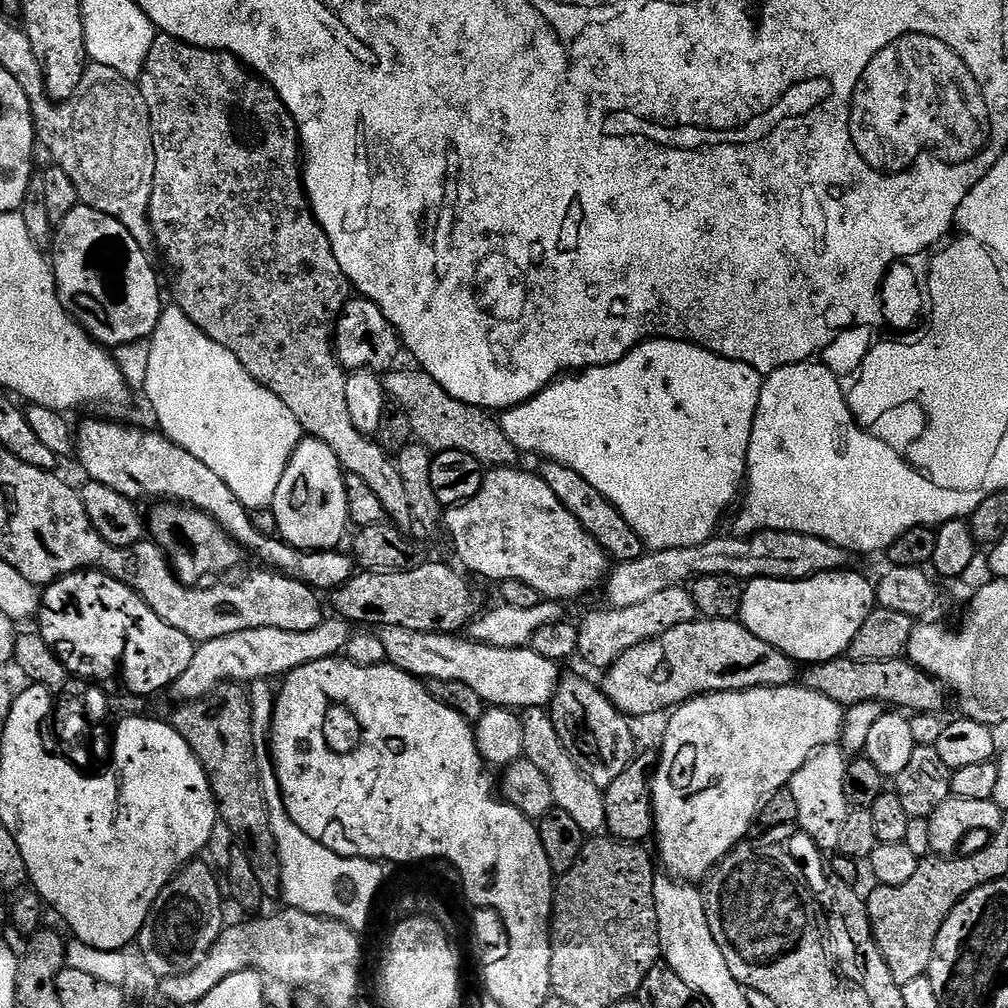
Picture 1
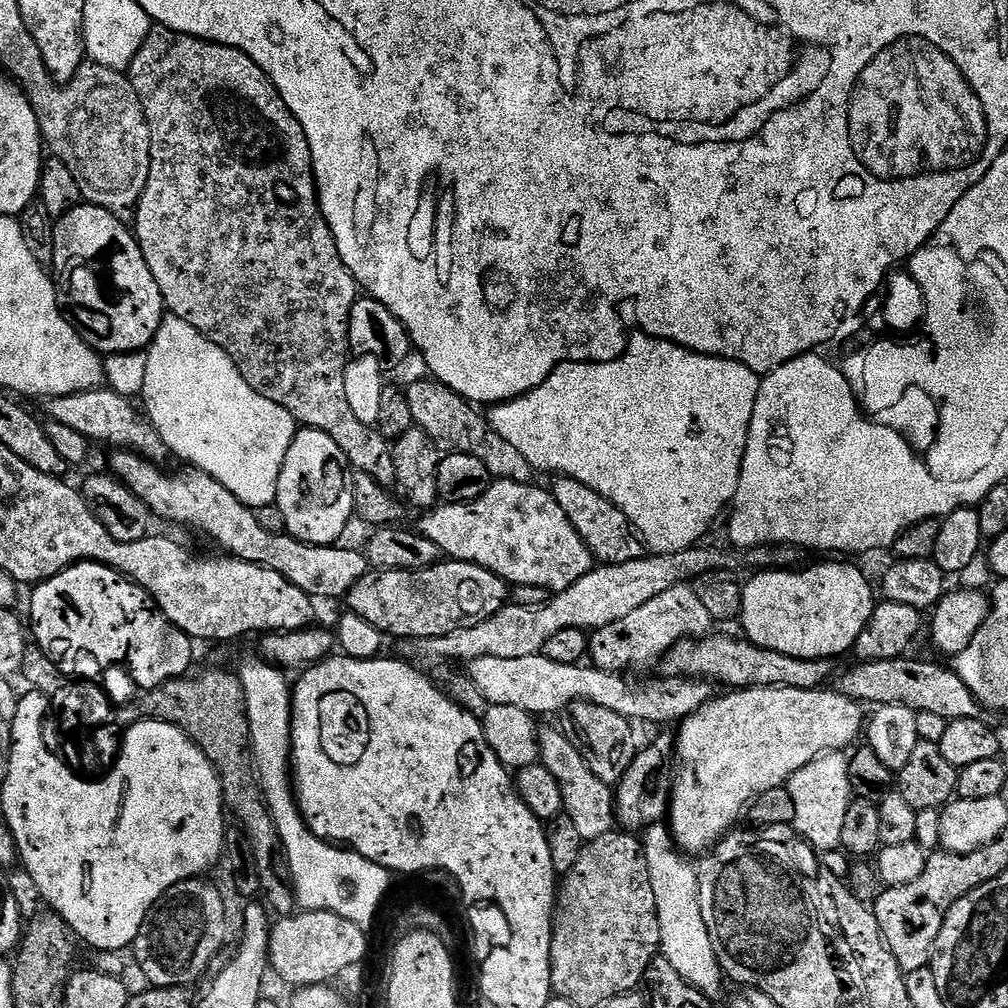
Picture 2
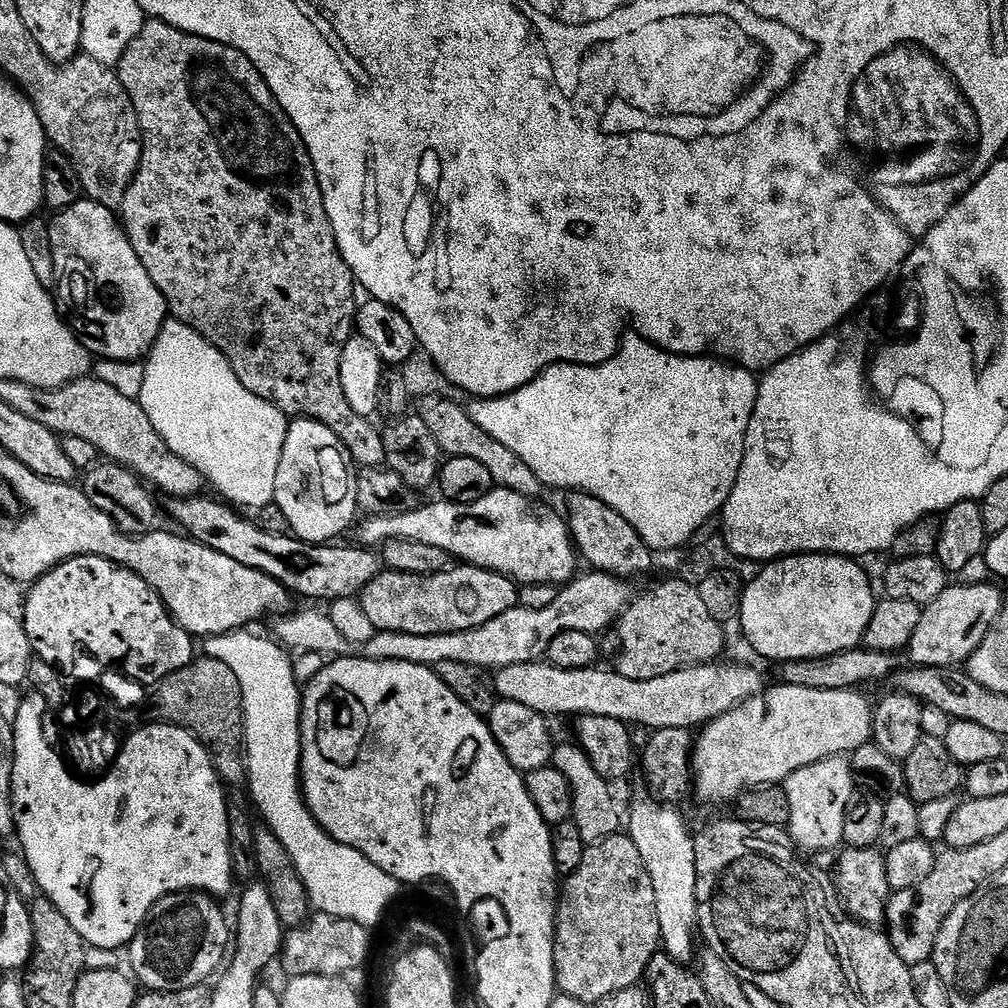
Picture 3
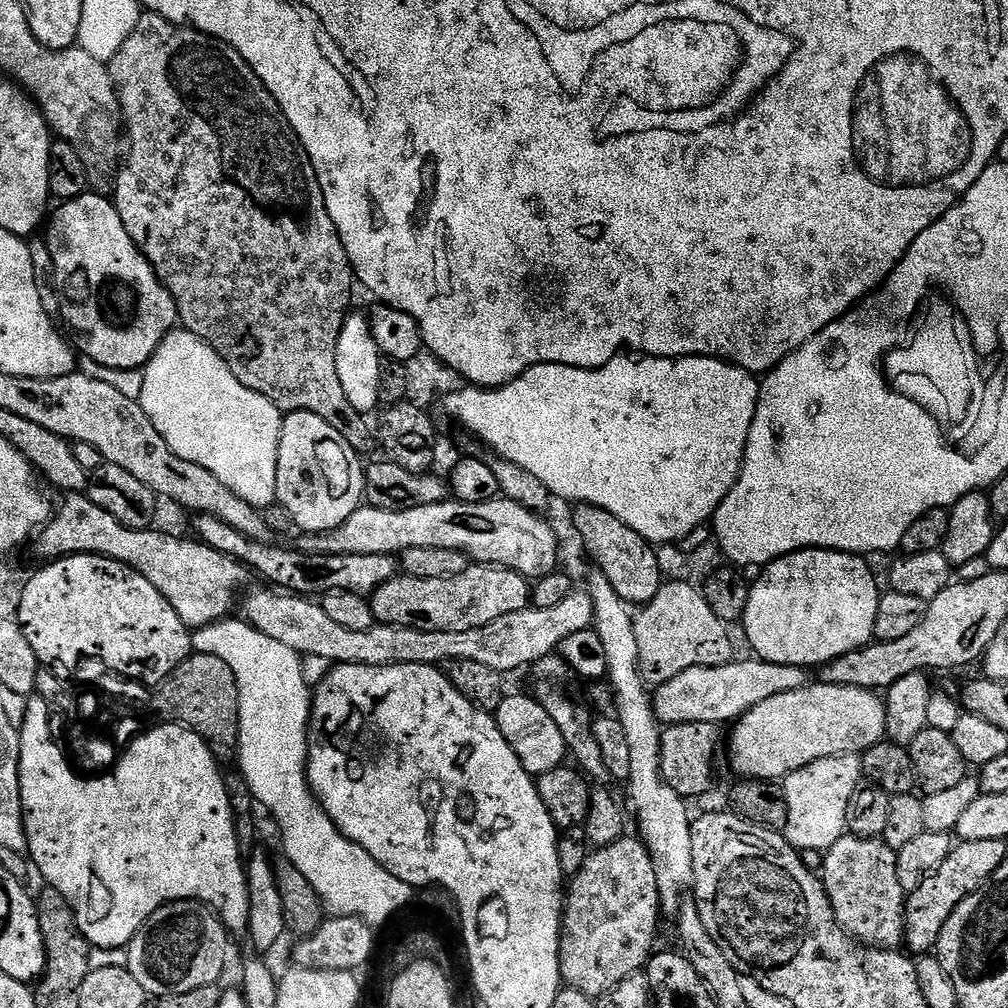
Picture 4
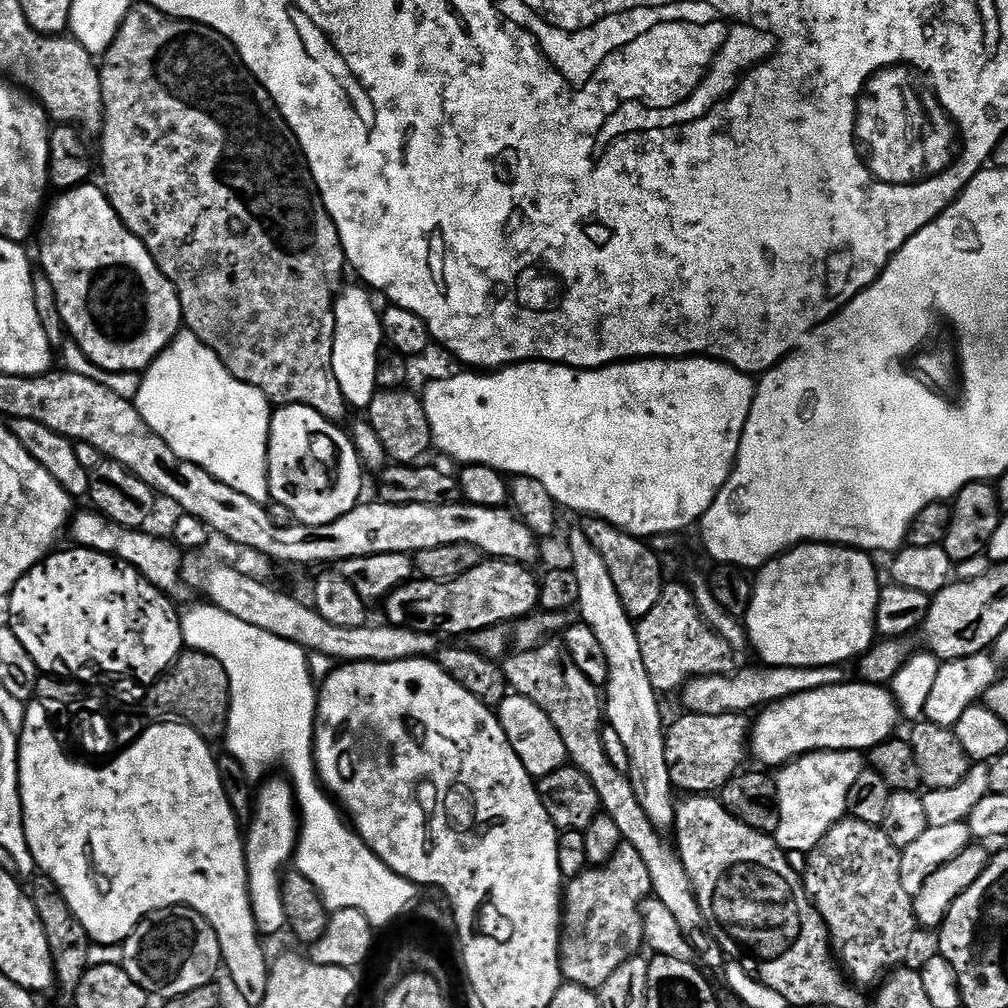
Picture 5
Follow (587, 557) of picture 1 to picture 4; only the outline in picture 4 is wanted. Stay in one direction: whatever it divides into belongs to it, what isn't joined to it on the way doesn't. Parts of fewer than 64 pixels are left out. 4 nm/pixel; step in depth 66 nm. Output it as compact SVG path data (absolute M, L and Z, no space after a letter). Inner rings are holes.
M449 498L443 504L414 506L414 510L382 510L371 506L357 508L342 526L325 532L305 532L299 538L302 552L314 554L400 554L412 547L442 547L462 551L477 564L509 568L529 578L557 571L560 544L556 532L543 515L526 510L518 502L497 498L481 504L463 504Z

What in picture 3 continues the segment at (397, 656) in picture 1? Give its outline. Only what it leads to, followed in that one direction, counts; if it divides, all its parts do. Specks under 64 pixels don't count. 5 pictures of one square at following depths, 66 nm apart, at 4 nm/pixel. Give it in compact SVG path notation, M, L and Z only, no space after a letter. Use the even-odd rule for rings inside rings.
M547 662L519 664L495 673L494 691L499 699L522 702L522 706L530 706L530 710L541 712L546 718L605 716L629 726L641 724L647 730L696 730L765 691L764 676L758 669L724 663L697 664L649 680L631 680L621 672L607 672L601 666L562 670Z

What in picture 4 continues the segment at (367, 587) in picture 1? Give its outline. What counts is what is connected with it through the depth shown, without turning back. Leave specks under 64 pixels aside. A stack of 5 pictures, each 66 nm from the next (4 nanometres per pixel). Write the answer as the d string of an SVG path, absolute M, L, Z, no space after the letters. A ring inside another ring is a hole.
M473 563L457 576L416 578L397 574L382 586L378 586L378 590L370 597L370 603L378 624L417 628L427 632L461 632L486 626L494 622L494 618L502 618L506 614L518 614L518 610L526 610L532 603L532 587L529 577L518 574L514 570L498 568L491 564Z

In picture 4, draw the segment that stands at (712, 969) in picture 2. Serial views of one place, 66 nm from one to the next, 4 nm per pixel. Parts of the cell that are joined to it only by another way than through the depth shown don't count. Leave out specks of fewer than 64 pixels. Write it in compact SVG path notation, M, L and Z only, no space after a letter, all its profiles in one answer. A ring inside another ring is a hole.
M592 570L589 574L586 591L594 606L594 630L598 638L602 638L602 647L606 649L606 680L614 693L614 704L616 700L615 715L622 722L622 730L626 730L626 742L630 746L630 778L626 782L626 788L632 795L632 808L636 811L637 822L640 823L638 836L652 855L658 878L660 907L665 913L676 914L682 897L692 888L692 820L688 816L687 806L684 805L687 804L685 797L679 796L666 783L660 769L662 725L656 719L649 689L640 673L633 613L599 570Z

